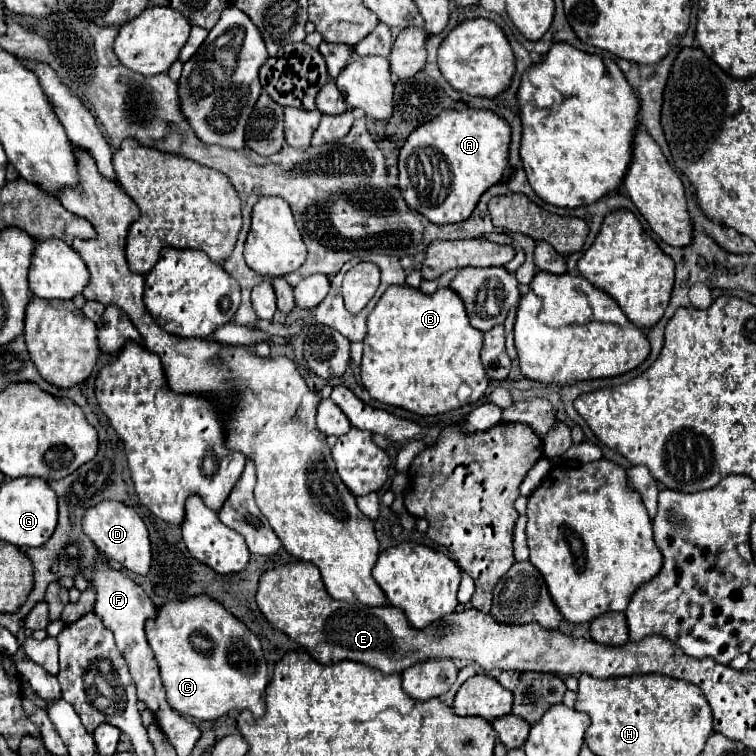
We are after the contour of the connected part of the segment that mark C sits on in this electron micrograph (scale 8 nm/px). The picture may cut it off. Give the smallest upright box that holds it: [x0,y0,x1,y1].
[146,596,268,720]

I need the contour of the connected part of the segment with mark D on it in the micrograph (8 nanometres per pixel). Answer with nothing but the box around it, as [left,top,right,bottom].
[82,500,152,574]

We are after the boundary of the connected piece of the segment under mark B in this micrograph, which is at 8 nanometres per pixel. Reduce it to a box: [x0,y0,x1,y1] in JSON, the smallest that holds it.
[362,284,488,416]

